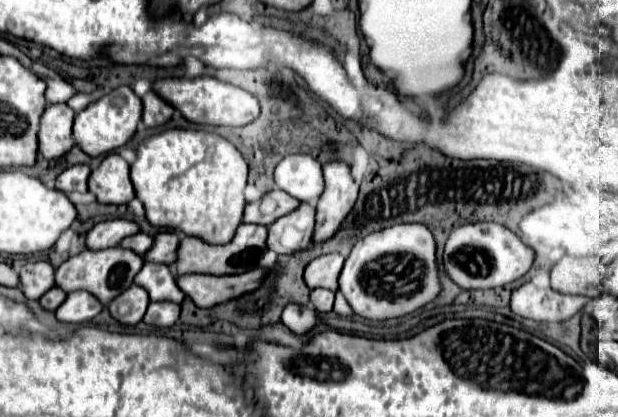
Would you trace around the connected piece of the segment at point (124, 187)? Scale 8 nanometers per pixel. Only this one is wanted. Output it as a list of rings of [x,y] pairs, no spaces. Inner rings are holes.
[[[109,154],[89,176],[89,190],[101,204],[127,204],[135,198],[129,164],[119,154]]]

